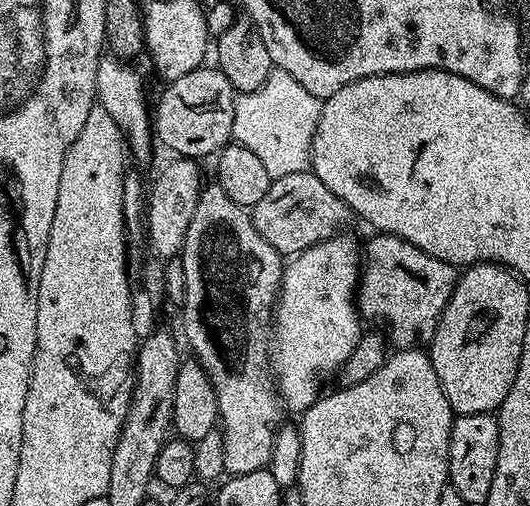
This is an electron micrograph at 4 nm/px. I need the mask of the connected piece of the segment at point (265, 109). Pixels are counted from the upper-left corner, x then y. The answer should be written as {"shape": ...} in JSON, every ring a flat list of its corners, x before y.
{"shape":[[274,70,258,90,237,95,232,127,235,143,246,146,246,150,255,154,273,180,286,174,309,171,321,103,306,86,302,86,302,82,298,82,298,78]]}

